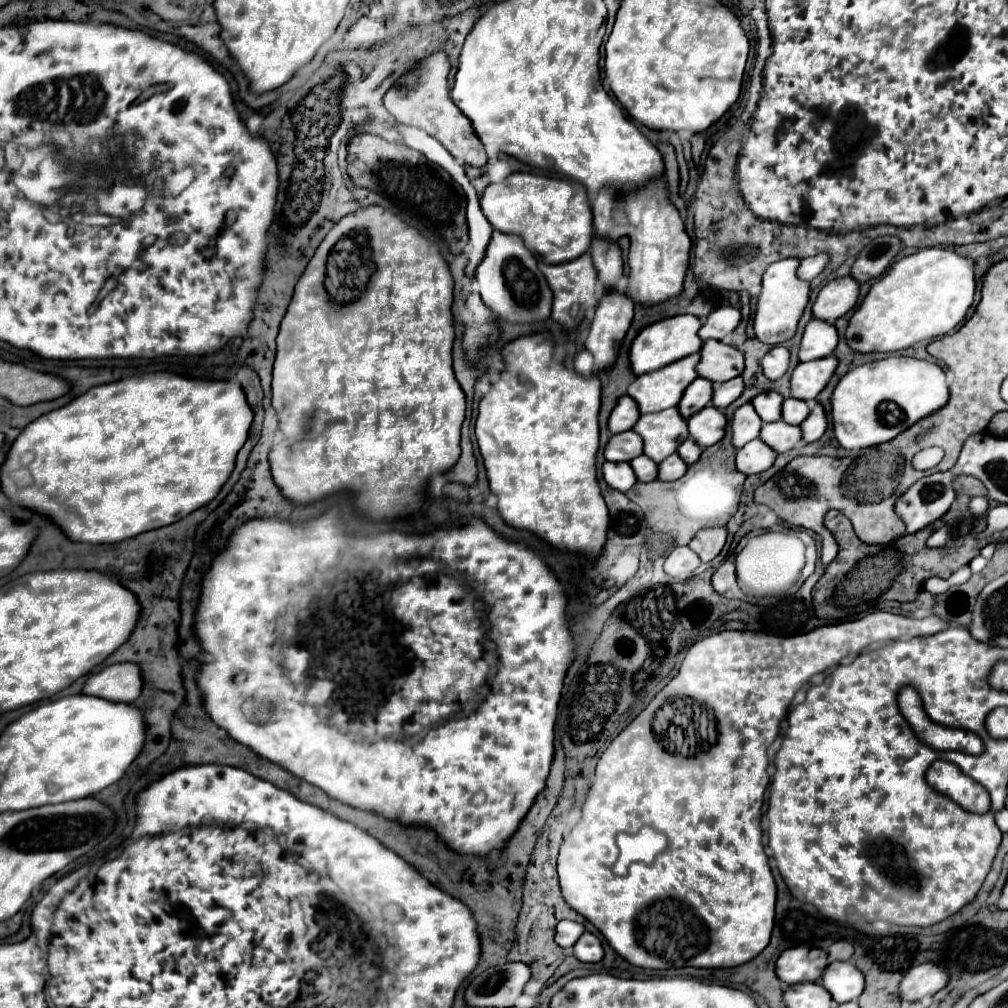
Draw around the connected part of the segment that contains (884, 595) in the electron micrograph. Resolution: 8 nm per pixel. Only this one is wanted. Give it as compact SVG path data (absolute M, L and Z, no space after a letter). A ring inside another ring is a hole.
M829 510L825 526L831 530L839 544L837 558L825 568L825 574L817 582L813 592L815 616L831 622L859 620L873 610L877 600L913 602L927 578L949 578L955 570L967 566L989 540L953 542L947 548L927 548L927 538L935 532L935 526L927 526L915 534L905 534L887 546L867 546L855 534L853 526L839 510Z

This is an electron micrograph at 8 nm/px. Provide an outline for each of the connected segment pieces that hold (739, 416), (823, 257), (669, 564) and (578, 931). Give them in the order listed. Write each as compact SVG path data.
M743 404L741 408L737 408L735 416L733 416L733 438L735 438L735 446L743 448L747 442L759 438L761 432L761 418L755 412L753 404Z
M819 252L819 254L811 256L811 258L803 258L801 264L799 264L799 270L797 270L799 278L801 280L813 280L813 278L817 278L825 270L827 262L829 262L829 254L827 252Z
M677 546L671 550L671 554L665 560L665 572L669 576L685 580L685 574L695 572L699 564L701 564L699 556L695 552L691 552L689 546Z
M561 920L557 924L557 934L555 934L555 942L561 946L561 948L569 948L573 946L581 934L585 932L585 928L577 922L571 922L571 920Z

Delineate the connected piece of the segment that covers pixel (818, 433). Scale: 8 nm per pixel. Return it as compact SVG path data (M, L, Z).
M819 402L811 404L811 414L801 424L803 428L803 442L815 442L819 440L827 430L827 414Z

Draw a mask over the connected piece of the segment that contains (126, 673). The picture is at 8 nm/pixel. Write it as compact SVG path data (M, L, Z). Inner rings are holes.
M133 662L107 666L85 682L83 694L107 698L111 702L135 702L143 690L143 672L139 670L141 666Z

